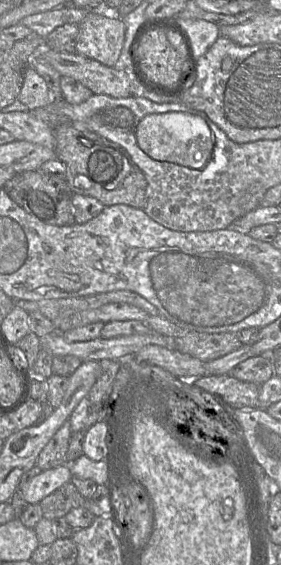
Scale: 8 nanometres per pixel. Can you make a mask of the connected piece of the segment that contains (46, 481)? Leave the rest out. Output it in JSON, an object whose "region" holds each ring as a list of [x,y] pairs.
{"region":[[[68,464],[44,470],[25,484],[20,484],[18,491],[29,504],[38,504],[46,496],[70,482],[72,474]]]}

